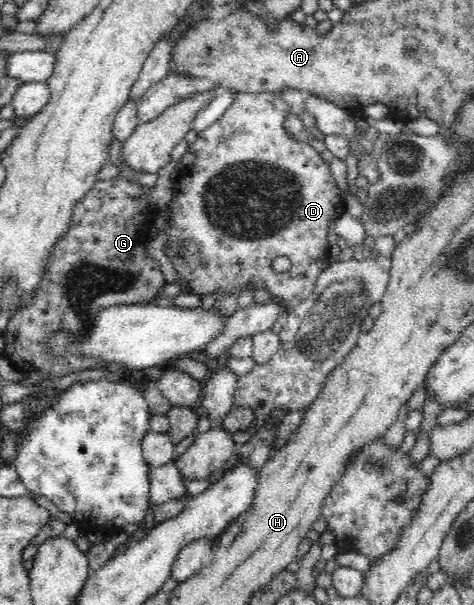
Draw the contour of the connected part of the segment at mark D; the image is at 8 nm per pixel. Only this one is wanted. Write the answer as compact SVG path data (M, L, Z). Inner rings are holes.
M236 92L234 103L227 111L209 128L198 132L197 141L190 146L189 153L195 155L196 160L193 165L186 168L177 180L173 181L174 193L168 204L168 218L171 218L169 228L165 230L166 246L177 243L184 248L182 255L173 255L170 262L177 274L187 280L192 292L203 297L213 292L229 292L229 294L241 294L243 290L265 288L275 302L284 302L287 312L297 306L305 298L309 298L314 291L316 280L321 271L329 266L329 249L326 242L328 232L332 230L332 225L337 217L345 212L345 201L343 201L341 190L337 187L337 182L330 172L330 164L322 158L322 154L316 152L312 146L304 139L294 140L288 136L285 129L285 122L288 115L291 115L291 108L282 99L281 93L275 92ZM277 256L287 256L291 260L291 267L285 272L277 273L271 264Z

